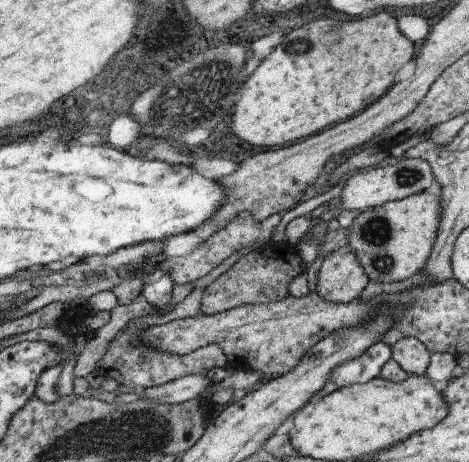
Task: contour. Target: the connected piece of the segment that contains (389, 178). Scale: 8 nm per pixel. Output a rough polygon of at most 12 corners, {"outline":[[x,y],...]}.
{"outline":[[424,158],[356,171],[338,208],[365,211],[424,192],[434,179]]}

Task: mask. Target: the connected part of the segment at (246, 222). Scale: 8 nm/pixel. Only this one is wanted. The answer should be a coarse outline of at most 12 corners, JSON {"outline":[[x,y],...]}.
{"outline":[[233,216],[190,254],[167,257],[159,271],[173,284],[209,274],[228,256],[268,244],[282,220]]}

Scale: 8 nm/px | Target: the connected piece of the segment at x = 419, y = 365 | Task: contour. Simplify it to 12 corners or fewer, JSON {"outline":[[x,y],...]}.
{"outline":[[402,338],[391,346],[404,372],[422,376],[431,353],[416,338]]}

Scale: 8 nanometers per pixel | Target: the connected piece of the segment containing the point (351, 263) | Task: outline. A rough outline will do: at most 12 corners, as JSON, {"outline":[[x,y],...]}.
{"outline":[[344,245],[324,258],[320,298],[348,304],[371,280]]}

